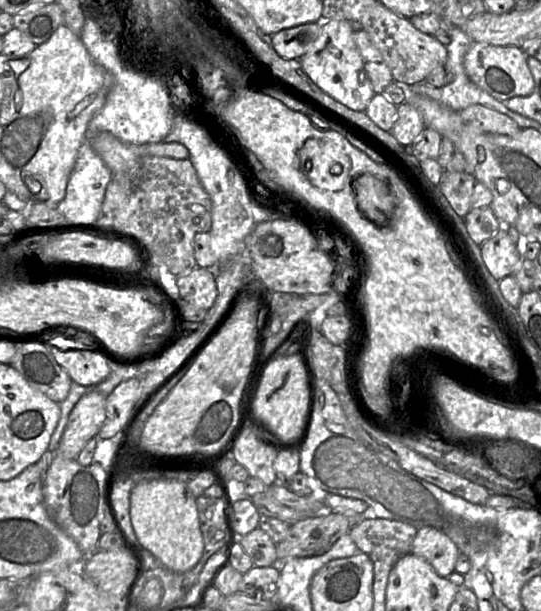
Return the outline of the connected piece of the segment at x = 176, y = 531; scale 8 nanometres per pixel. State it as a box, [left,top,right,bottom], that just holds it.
[130,481,204,572]

